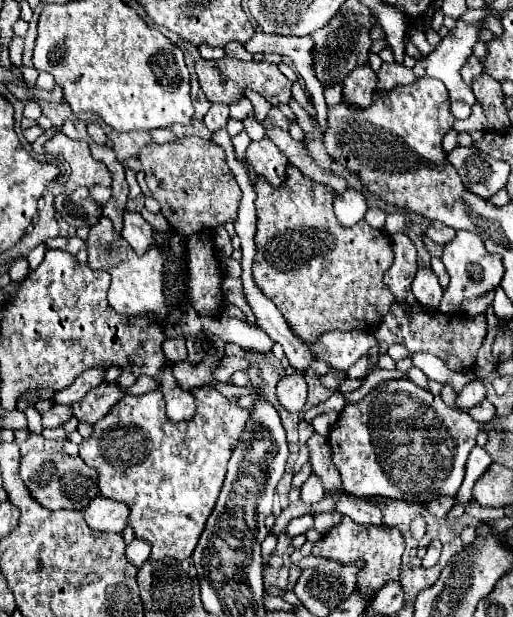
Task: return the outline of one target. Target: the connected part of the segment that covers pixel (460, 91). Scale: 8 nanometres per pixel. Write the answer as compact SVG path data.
M457 20L455 24L455 30L451 30L443 40L441 40L441 50L433 50L429 56L425 56L425 60L417 62L413 66L413 72L417 78L423 78L423 76L431 76L431 78L439 78L445 86L447 86L447 94L451 101L463 100L467 102L469 106L473 106L477 100L473 94L473 90L463 82L461 78L461 66L467 62L467 58L473 54L473 46L477 44L479 40L479 32L483 30L483 22L475 22L475 24L467 24L465 20Z

